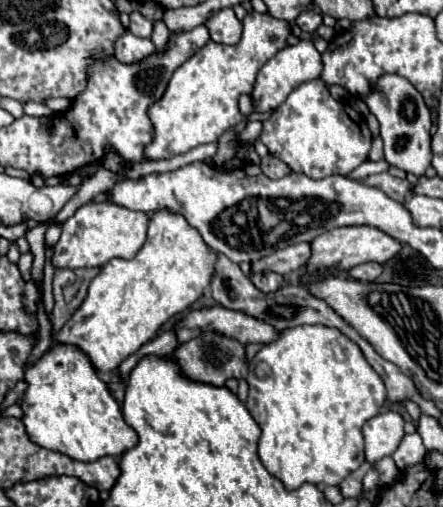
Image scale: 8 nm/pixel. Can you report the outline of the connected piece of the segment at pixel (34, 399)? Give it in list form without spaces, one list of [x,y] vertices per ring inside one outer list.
[[[54,343],[38,361],[26,365],[26,391],[20,397],[22,423],[30,441],[78,461],[96,461],[104,455],[120,457],[138,443],[136,431],[122,419],[120,405],[98,377],[90,357],[76,345]]]

